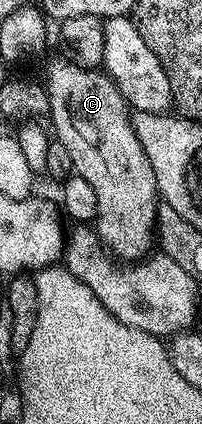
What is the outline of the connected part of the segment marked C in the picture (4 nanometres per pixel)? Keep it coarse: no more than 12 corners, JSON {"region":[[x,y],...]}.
{"region":[[53,60],[54,138],[116,260],[148,258],[161,196],[127,98]]}

